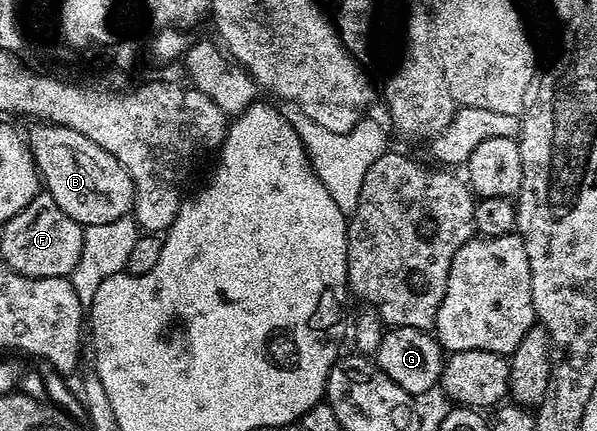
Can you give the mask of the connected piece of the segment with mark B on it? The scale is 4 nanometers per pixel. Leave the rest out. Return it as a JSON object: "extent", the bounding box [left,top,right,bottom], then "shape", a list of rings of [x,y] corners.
{"extent":[28,122,136,226],"shape":[[[34,122],[29,126],[31,128],[30,132],[28,131],[28,143],[38,167],[41,183],[48,195],[77,224],[87,226],[116,222],[133,213],[136,203],[134,182],[128,174],[128,170],[124,170],[121,162],[112,154],[108,154],[108,150],[104,150],[104,146],[96,146],[96,142],[92,142],[92,138],[59,124]]]}

